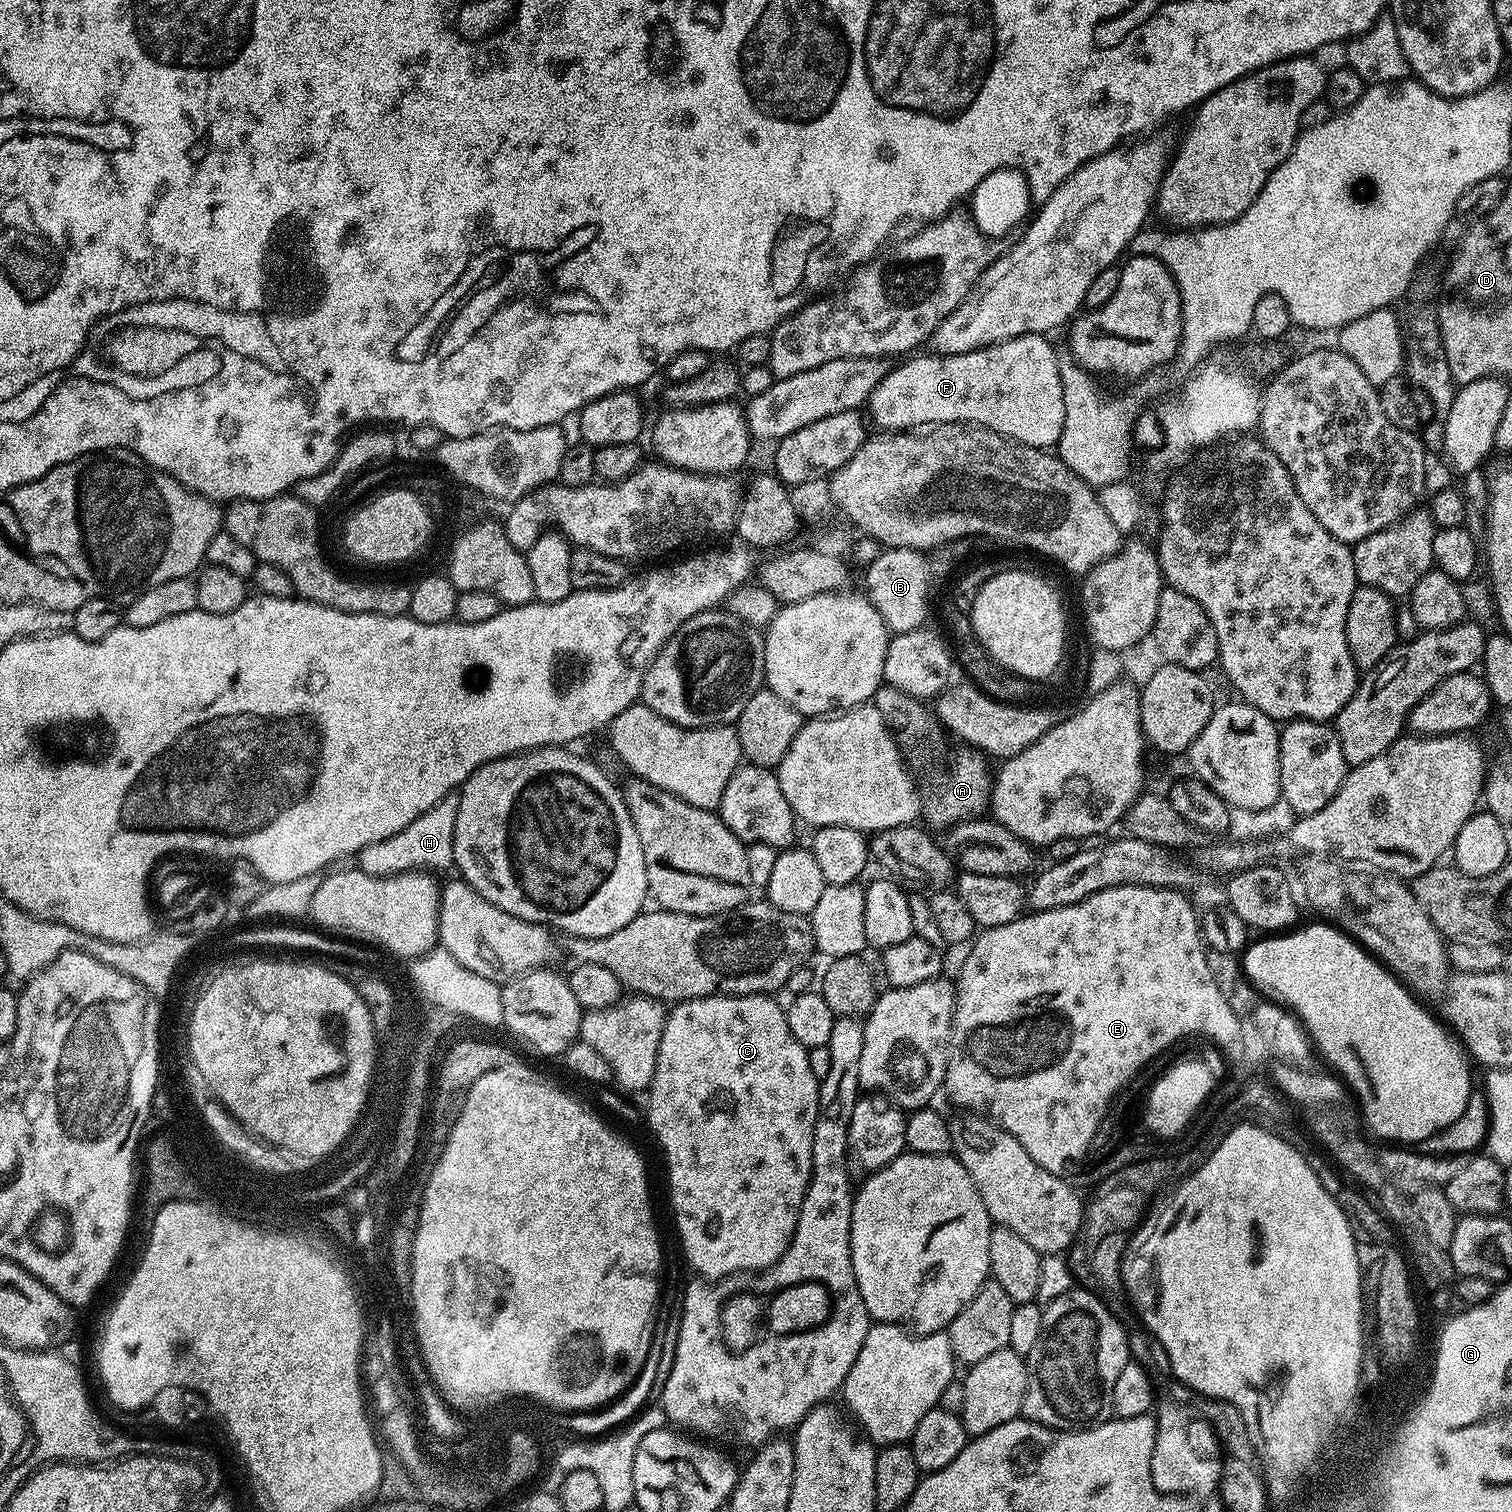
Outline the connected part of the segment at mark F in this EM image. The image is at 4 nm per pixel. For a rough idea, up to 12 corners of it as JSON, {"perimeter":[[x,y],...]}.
{"perimeter":[[1031,332],[909,355],[874,386],[885,432],[971,424],[1060,443],[1062,360]]}

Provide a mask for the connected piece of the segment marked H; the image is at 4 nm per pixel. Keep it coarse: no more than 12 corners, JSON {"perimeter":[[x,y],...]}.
{"perimeter":[[459,795],[442,798],[406,830],[356,853],[371,876],[427,870],[454,858]]}

